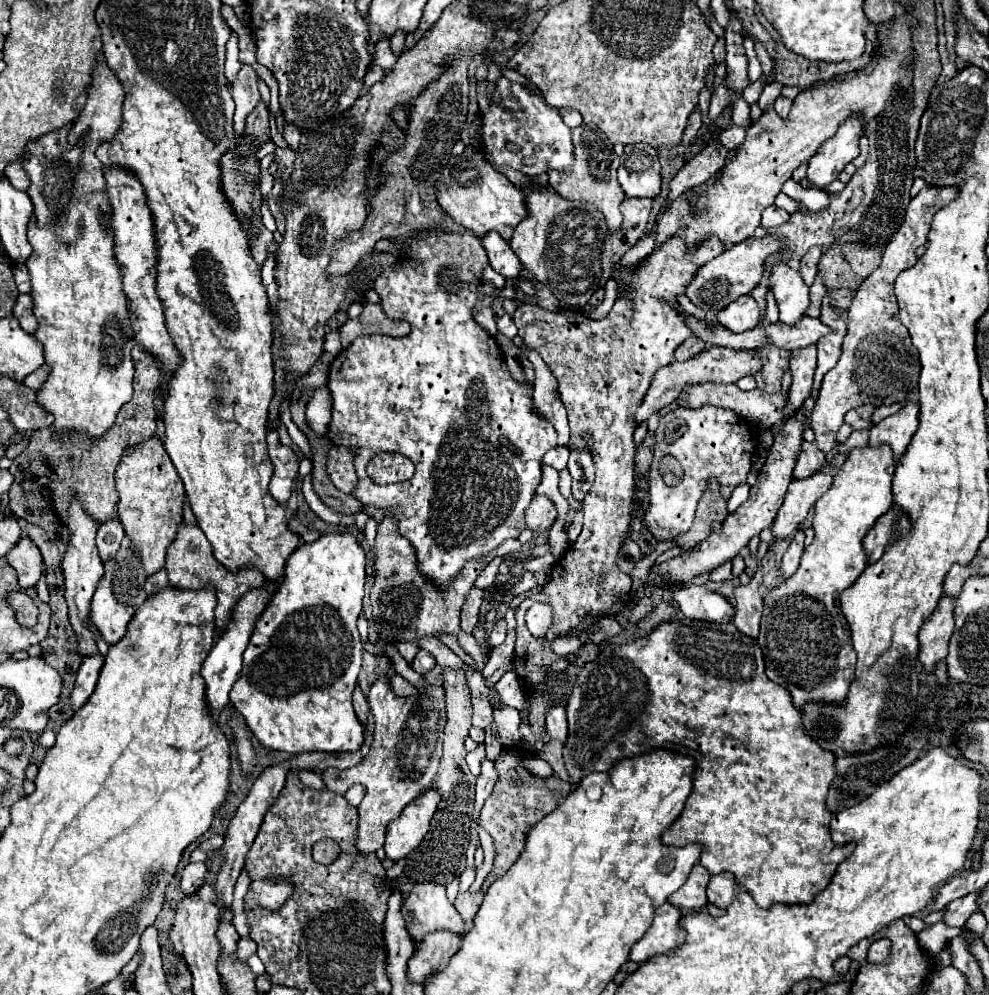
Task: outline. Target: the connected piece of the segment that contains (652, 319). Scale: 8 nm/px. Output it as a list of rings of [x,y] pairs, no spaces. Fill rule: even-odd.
[[[681,237],[669,239],[653,255],[645,257],[633,273],[621,273],[621,277],[631,283],[631,287],[627,287],[629,295],[617,297],[611,313],[601,321],[593,321],[583,313],[551,313],[537,305],[519,305],[513,313],[519,337],[525,343],[523,349],[537,351],[559,383],[557,391],[567,409],[571,443],[579,449],[589,449],[597,469],[593,487],[583,501],[583,531],[555,563],[541,593],[525,599],[515,611],[515,669],[527,685],[537,685],[545,677],[543,667],[557,659],[557,655],[549,649],[549,643],[562,633],[571,631],[571,627],[575,627],[589,611],[599,613],[611,609],[619,595],[631,591],[631,577],[615,565],[615,559],[621,549],[621,535],[629,533],[631,501],[635,491],[633,461],[637,449],[633,443],[633,413],[641,405],[641,397],[649,389],[653,373],[669,365],[675,349],[691,335],[677,311],[679,303],[675,295],[685,293],[685,287],[693,279],[695,271],[715,259],[723,249],[721,241],[711,237],[703,241],[693,255],[689,255]],[[583,435],[589,435],[591,445],[583,441]],[[535,601],[549,603],[553,607],[553,625],[541,641],[529,633],[523,619],[525,611]]]

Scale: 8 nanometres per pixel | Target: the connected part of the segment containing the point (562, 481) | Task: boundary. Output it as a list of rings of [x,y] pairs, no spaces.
[[[563,469],[559,475],[561,475],[559,477],[559,489],[561,489],[563,497],[569,499],[569,501],[573,501],[573,497],[571,497],[571,477],[569,477],[569,471]]]

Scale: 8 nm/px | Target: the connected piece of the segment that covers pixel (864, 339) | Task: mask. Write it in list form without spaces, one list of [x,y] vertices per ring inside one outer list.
[[[925,187],[907,207],[904,221],[883,252],[883,261],[857,289],[847,309],[847,335],[837,365],[823,377],[819,397],[811,413],[815,443],[823,453],[835,447],[835,433],[843,425],[849,409],[871,403],[873,407],[903,403],[915,391],[919,381],[919,359],[907,359],[907,329],[897,317],[897,299],[893,293],[895,277],[917,261],[915,249],[925,245],[929,219],[939,207],[945,207],[957,195],[955,187]]]

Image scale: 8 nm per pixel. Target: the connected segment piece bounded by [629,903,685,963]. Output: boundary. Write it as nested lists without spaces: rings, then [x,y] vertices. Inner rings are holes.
[[[663,903],[655,909],[655,919],[641,941],[637,941],[629,953],[629,959],[635,963],[645,963],[655,955],[665,955],[675,949],[685,939],[685,933],[679,929],[681,909]]]

